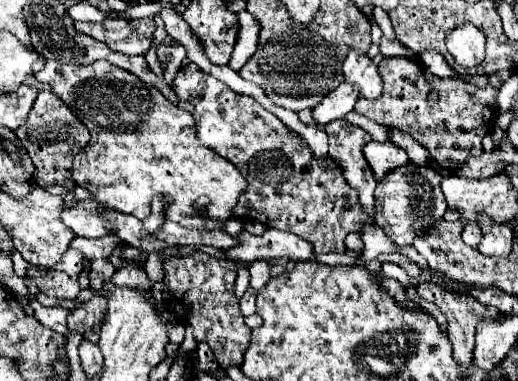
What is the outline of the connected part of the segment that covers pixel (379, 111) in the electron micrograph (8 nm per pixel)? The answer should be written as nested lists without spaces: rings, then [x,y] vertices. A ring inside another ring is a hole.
[[[399,56],[383,58],[379,72],[383,80],[381,96],[373,102],[361,98],[355,104],[357,114],[387,128],[399,128],[407,132],[411,138],[427,146],[441,168],[457,170],[465,166],[469,156],[481,156],[481,140],[491,132],[497,114],[495,104],[499,88],[495,88],[491,82],[485,88],[479,88],[461,76],[439,78],[431,74],[421,62]],[[433,92],[437,94],[435,102],[429,100]]]

